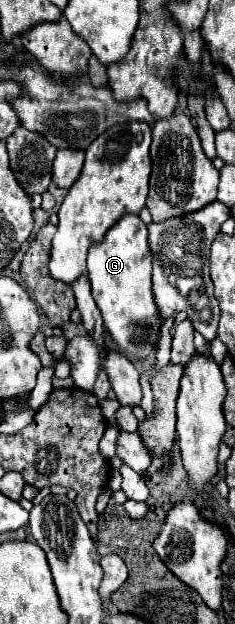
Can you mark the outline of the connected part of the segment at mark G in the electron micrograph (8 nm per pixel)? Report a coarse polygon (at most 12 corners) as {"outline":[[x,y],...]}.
{"outline":[[124,215],[88,253],[120,353],[154,355],[162,327],[148,229]]}

